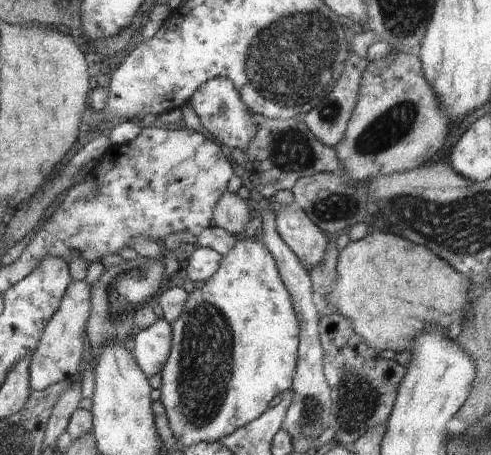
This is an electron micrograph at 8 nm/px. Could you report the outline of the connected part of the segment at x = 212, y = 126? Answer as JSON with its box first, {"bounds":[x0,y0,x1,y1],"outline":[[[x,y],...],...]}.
{"bounds":[189,78,257,151],"outline":[[[214,78],[202,84],[189,101],[203,127],[224,145],[246,151],[257,134],[257,121],[228,78]]]}

